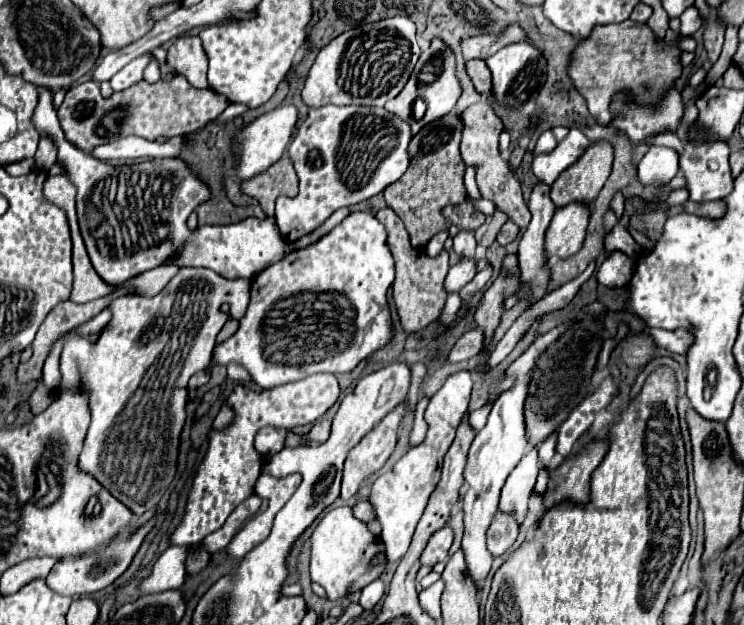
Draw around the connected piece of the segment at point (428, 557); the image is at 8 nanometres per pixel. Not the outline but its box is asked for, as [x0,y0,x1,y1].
[419,526,453,566]

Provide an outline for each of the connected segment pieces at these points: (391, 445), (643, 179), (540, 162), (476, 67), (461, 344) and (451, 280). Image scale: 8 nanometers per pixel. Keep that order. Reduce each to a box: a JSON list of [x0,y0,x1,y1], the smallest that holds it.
[[341,404,403,500],[637,146,679,187],[533,130,591,184],[465,58,491,94],[447,330,483,362],[445,260,475,294]]

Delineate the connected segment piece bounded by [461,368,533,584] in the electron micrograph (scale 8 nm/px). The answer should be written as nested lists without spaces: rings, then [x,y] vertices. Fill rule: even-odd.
[[[533,368],[513,384],[513,388],[509,388],[505,394],[501,394],[495,404],[493,410],[489,414],[489,420],[485,424],[483,430],[477,432],[471,450],[469,450],[469,458],[467,458],[467,466],[465,466],[465,480],[469,484],[469,490],[465,494],[465,536],[463,536],[463,552],[467,558],[467,568],[469,568],[469,576],[475,580],[475,584],[479,584],[481,578],[487,576],[493,556],[487,552],[485,548],[485,530],[491,522],[493,512],[497,510],[499,504],[499,494],[501,488],[507,480],[507,476],[511,474],[511,470],[517,466],[517,462],[521,460],[525,448],[527,448],[527,438],[525,438],[525,398],[529,394],[529,378],[533,374]]]

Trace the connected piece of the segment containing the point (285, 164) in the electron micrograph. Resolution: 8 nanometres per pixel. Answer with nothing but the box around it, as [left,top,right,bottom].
[241,156,297,216]

